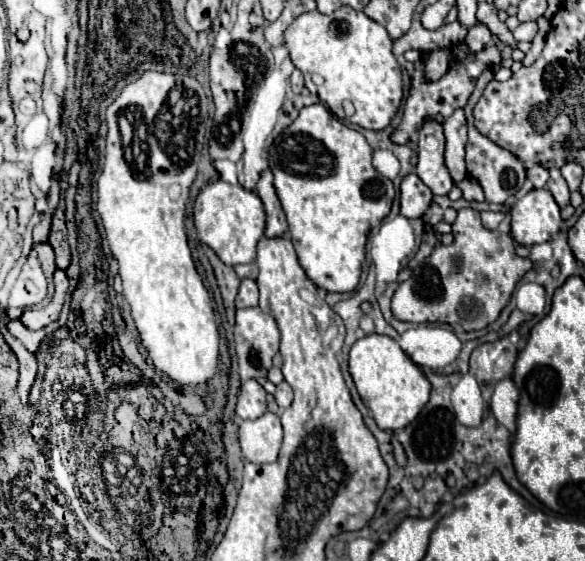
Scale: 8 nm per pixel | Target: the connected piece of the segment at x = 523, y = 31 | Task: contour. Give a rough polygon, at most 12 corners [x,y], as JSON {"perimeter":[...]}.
{"perimeter":[[536,21],[520,23],[514,31],[516,41],[532,41],[538,31]]}

